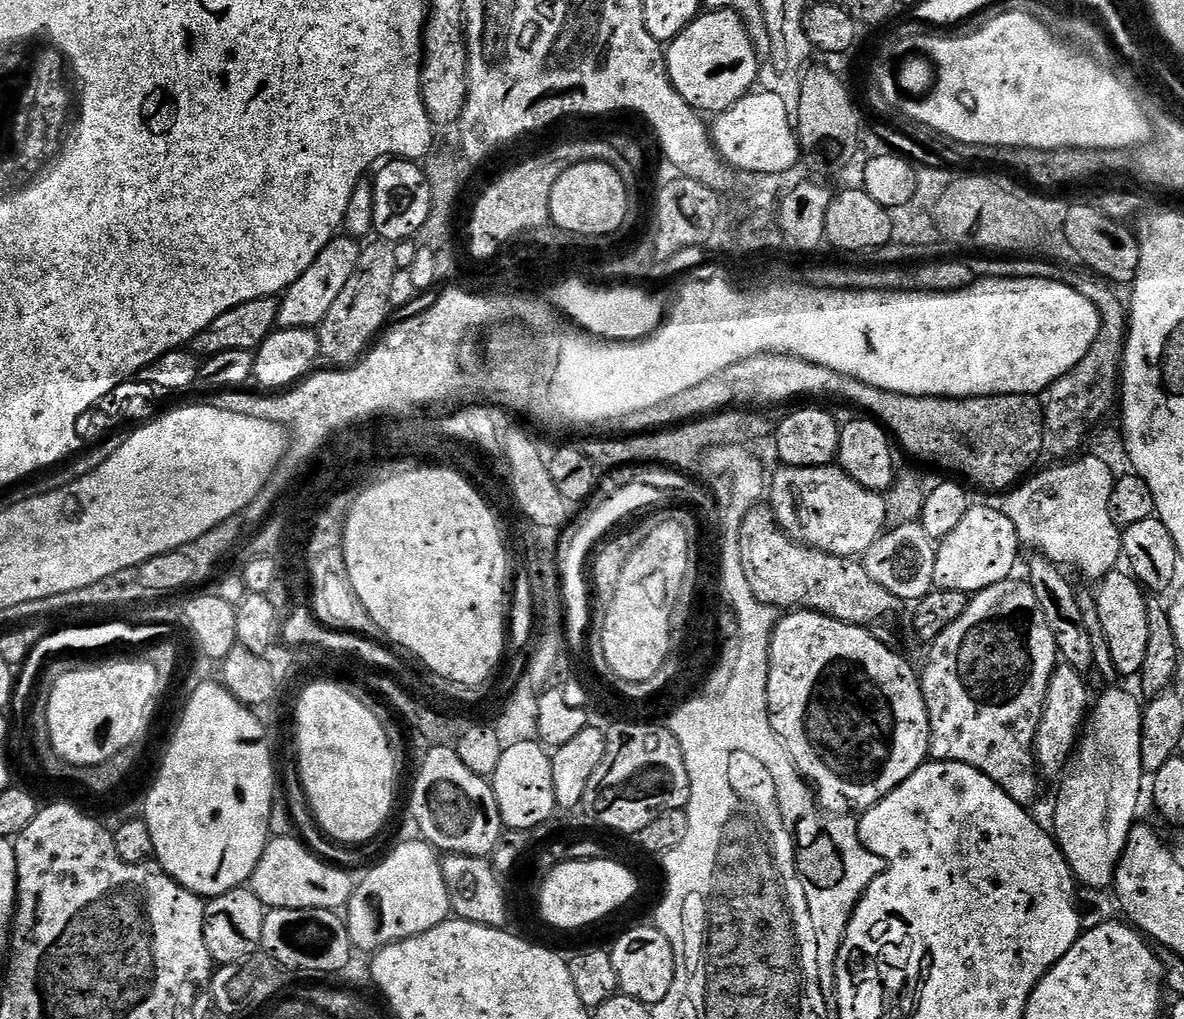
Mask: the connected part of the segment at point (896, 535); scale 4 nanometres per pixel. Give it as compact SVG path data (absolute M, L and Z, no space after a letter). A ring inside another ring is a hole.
M920 523L889 528L862 553L862 572L871 583L882 586L896 596L897 601L915 602L933 591L934 562L937 545L922 530Z

